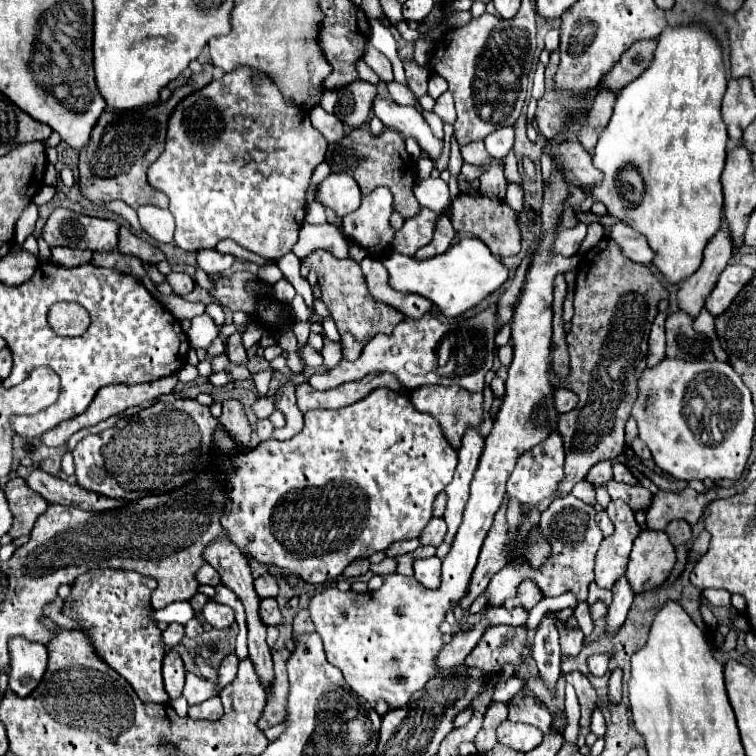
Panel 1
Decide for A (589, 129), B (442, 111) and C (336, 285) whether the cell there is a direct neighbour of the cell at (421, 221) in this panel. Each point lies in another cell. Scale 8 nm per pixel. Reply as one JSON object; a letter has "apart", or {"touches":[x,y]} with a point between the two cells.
{"A":"apart","B":"apart","C":"apart"}

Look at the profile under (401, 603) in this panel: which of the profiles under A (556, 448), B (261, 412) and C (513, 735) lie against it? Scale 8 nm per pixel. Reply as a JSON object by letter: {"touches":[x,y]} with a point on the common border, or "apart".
{"A":{"touches":[522,454]},"B":"apart","C":"apart"}

